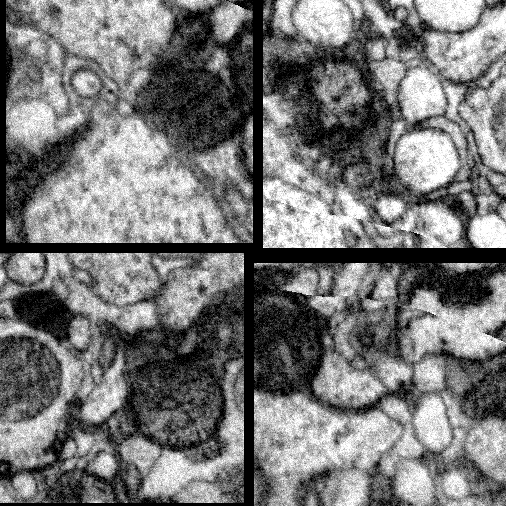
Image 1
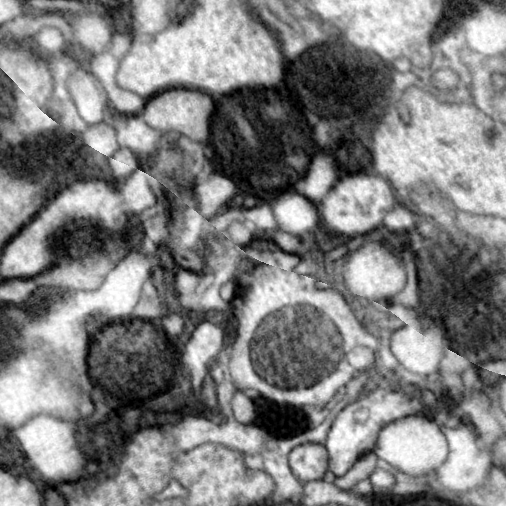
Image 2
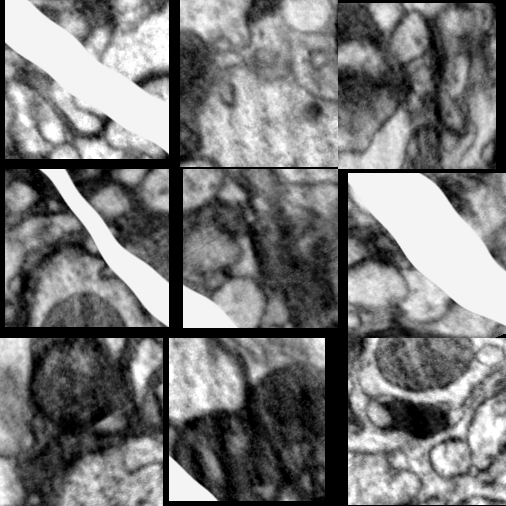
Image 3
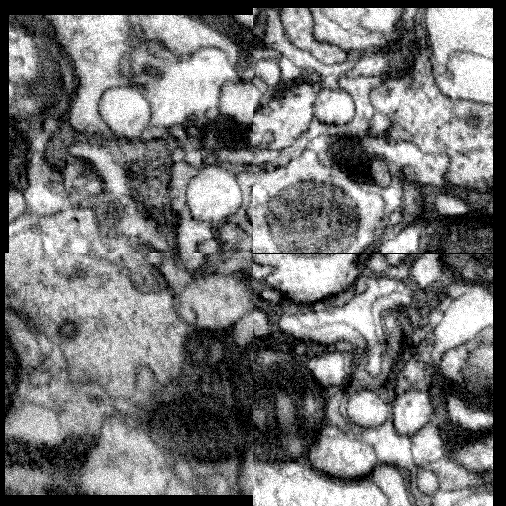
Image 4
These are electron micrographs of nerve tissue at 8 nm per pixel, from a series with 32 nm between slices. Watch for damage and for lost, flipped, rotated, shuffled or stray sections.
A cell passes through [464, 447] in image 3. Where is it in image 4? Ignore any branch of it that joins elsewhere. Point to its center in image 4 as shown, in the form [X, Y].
[332, 106]

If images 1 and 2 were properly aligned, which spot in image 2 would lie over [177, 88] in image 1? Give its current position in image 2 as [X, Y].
[355, 95]

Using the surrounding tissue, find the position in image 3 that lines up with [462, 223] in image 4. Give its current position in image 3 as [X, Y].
[94, 410]

